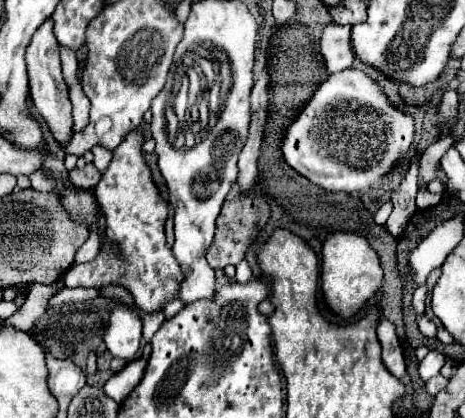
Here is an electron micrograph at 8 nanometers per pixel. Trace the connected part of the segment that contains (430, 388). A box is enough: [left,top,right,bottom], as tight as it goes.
[425,375,449,395]

